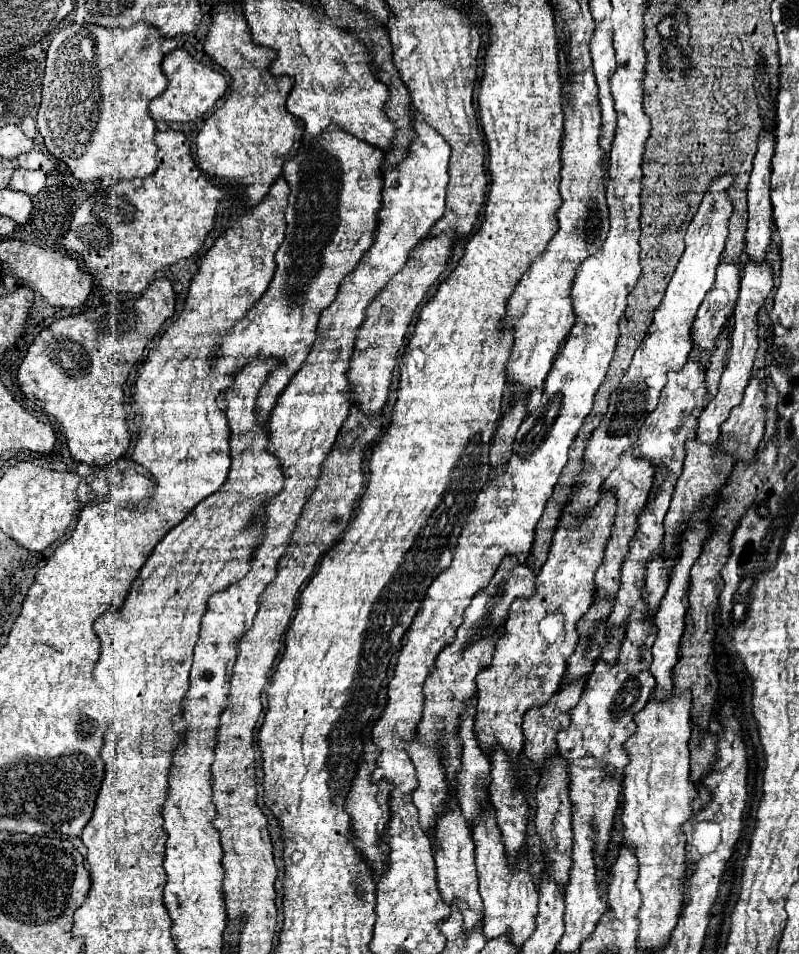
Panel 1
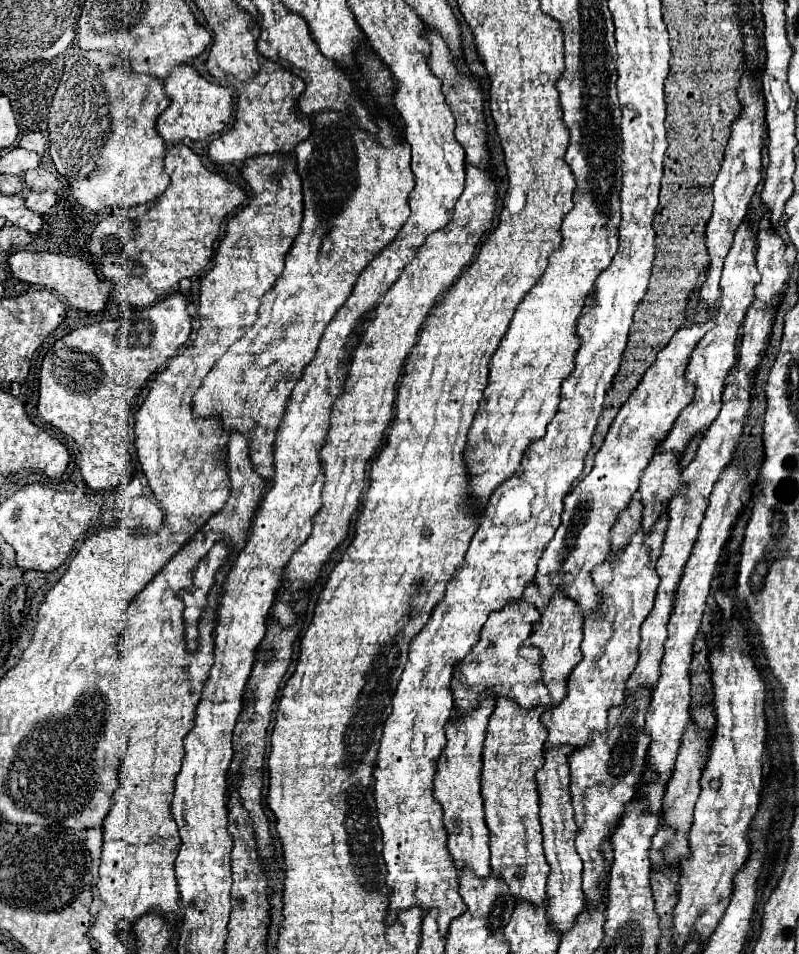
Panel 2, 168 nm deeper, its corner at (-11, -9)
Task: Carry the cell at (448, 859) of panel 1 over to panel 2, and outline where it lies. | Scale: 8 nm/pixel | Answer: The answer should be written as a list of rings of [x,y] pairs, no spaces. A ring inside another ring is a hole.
[[[487,696],[477,712],[463,720],[449,720],[447,746],[439,756],[435,776],[435,800],[443,806],[443,822],[449,832],[449,852],[457,870],[471,868],[477,876],[489,876],[489,828],[485,828],[483,804],[481,804],[481,768],[483,768],[483,740],[487,734],[487,722],[495,708],[495,700]]]

